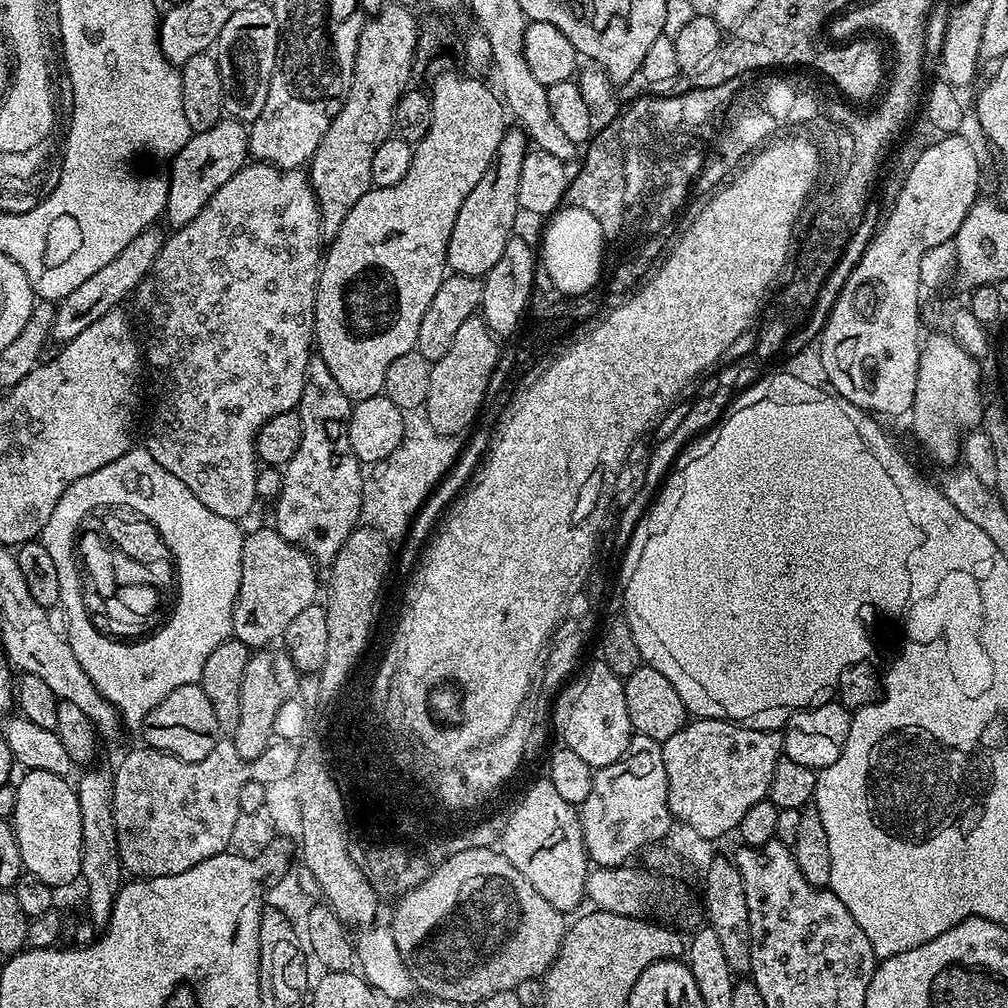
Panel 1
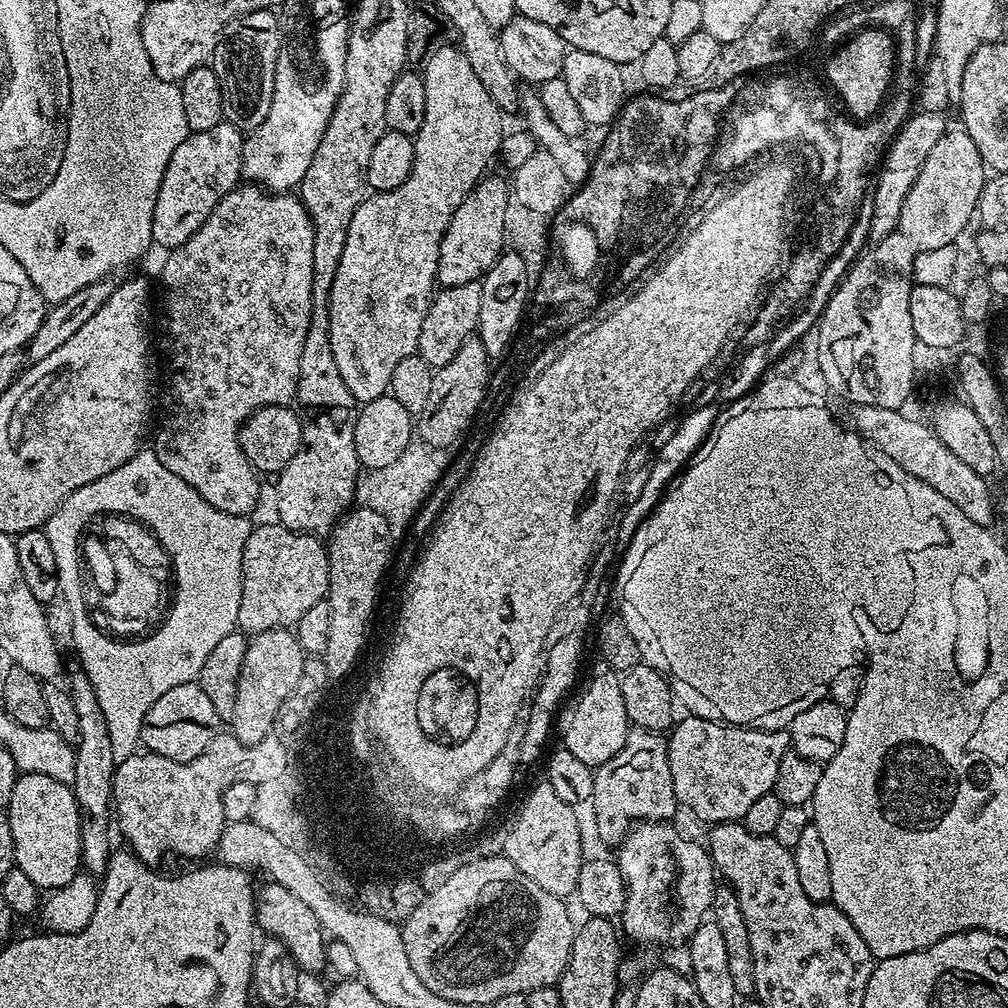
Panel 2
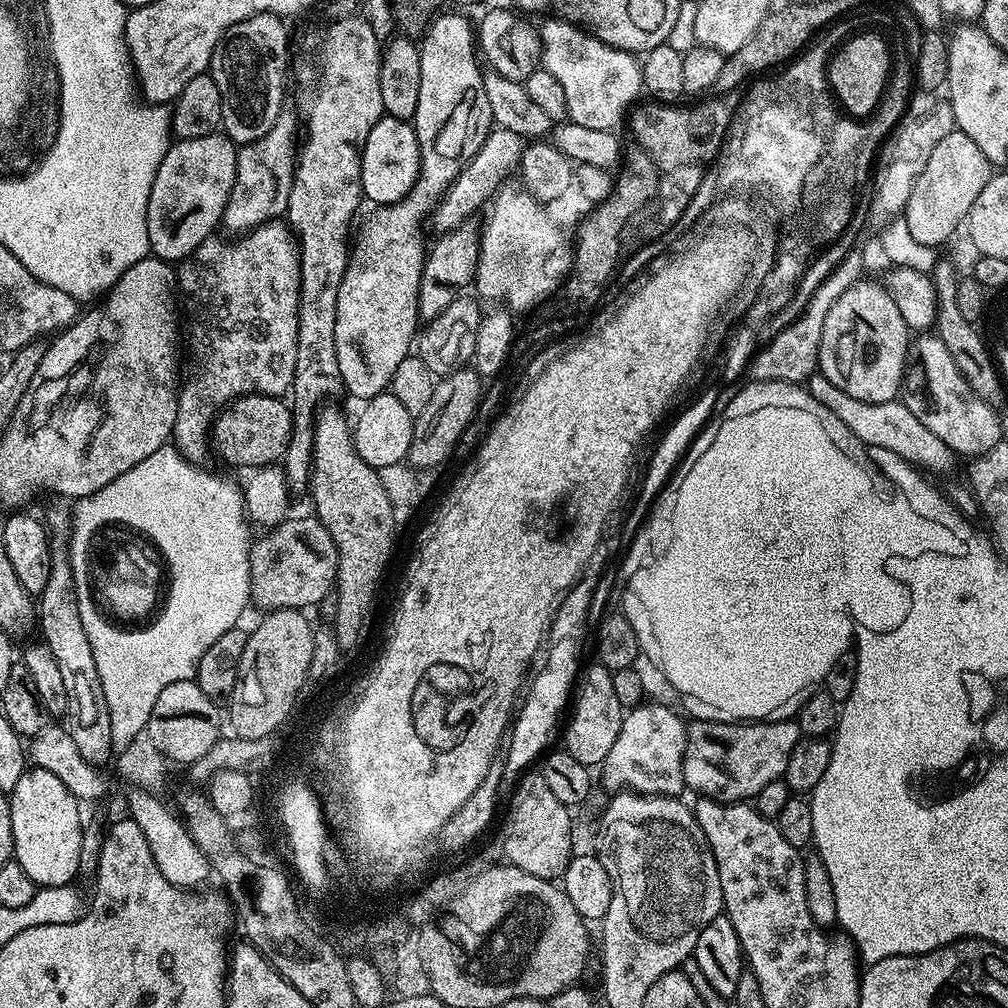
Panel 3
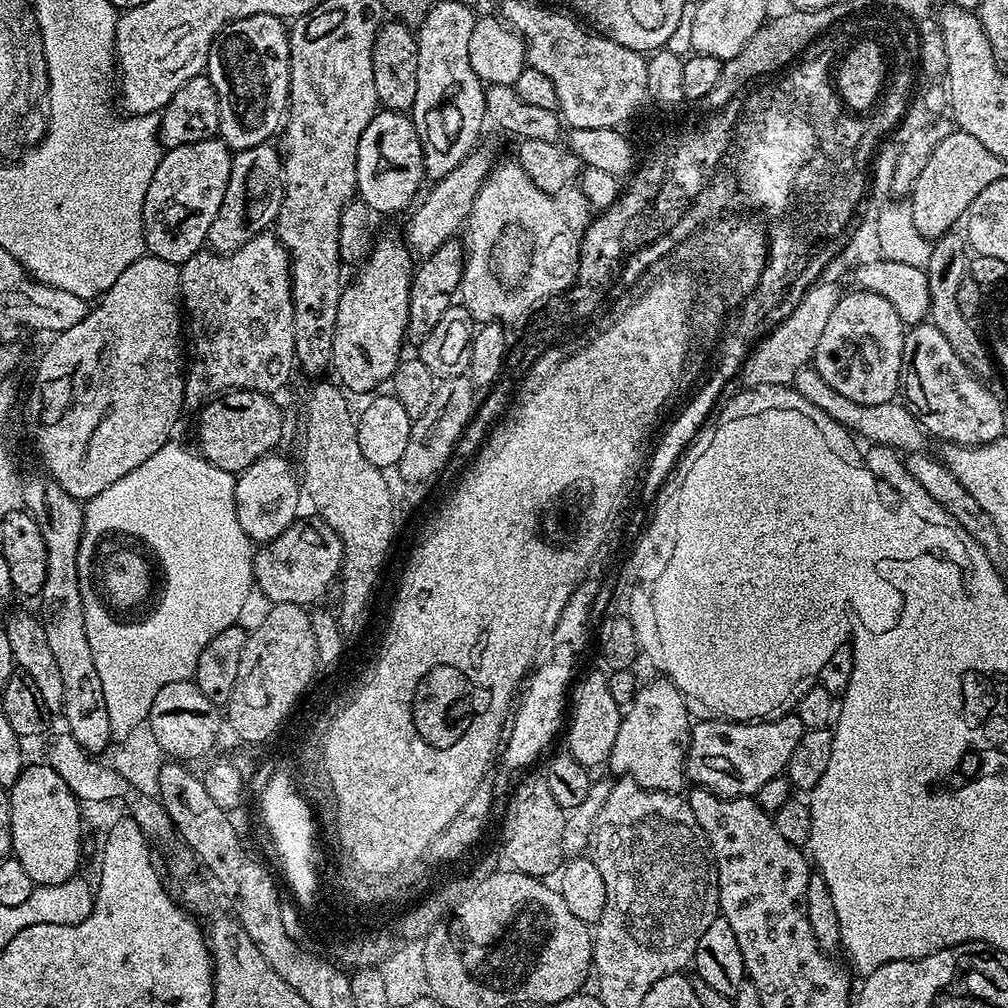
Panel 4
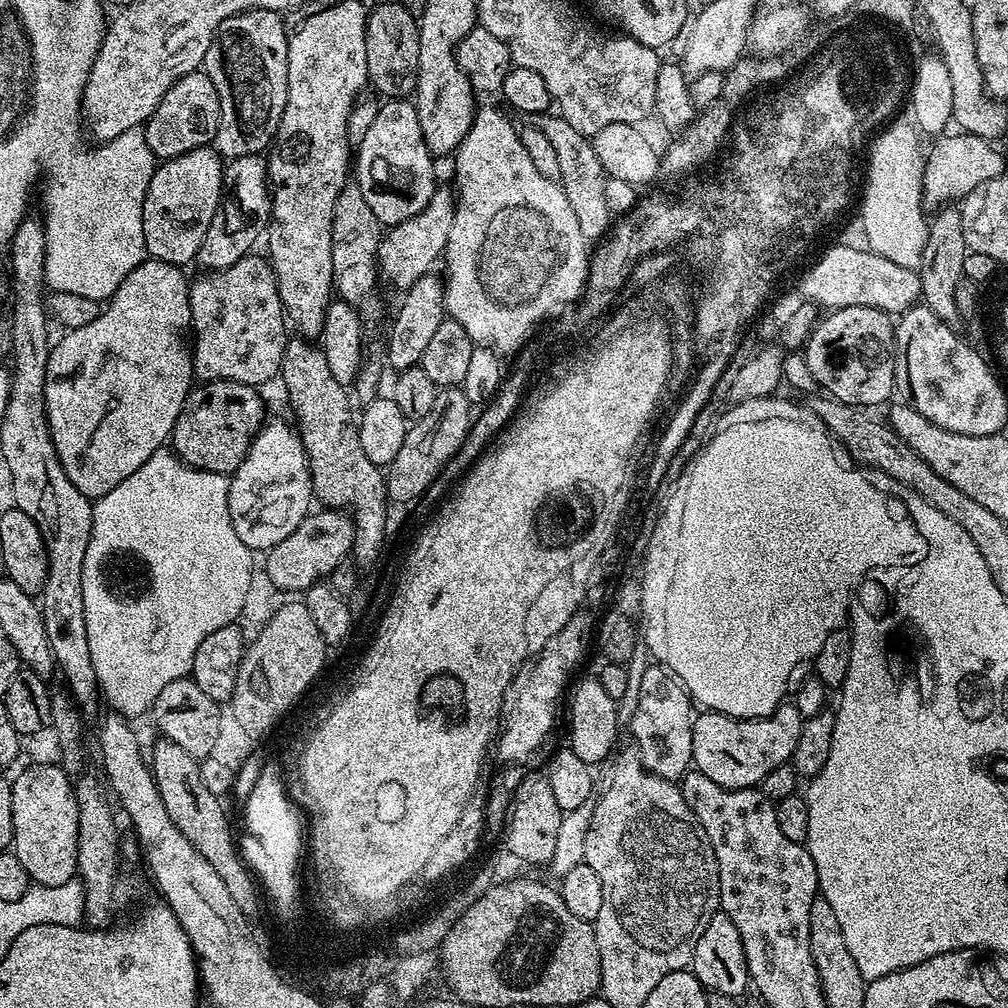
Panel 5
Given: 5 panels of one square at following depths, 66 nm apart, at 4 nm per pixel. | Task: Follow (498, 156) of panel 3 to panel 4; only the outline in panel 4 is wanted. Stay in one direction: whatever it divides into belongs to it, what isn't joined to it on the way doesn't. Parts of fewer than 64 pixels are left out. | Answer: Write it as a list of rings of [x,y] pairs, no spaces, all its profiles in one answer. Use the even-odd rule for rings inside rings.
[[[480,150],[473,152],[450,174],[437,181],[432,186],[434,188],[429,192],[428,197],[427,194],[423,197],[424,202],[420,206],[418,204],[411,213],[413,216],[408,224],[406,243],[417,257],[432,256],[434,250],[438,250],[438,246],[453,239],[465,227],[468,215],[472,213],[476,195],[480,193],[484,181],[488,179],[494,168],[491,158],[483,156],[482,152]]]

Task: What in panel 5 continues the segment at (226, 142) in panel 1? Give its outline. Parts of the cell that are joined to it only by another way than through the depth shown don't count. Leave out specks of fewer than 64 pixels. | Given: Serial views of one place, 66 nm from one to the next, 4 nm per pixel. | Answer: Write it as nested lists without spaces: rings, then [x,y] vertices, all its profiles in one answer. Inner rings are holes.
[[[212,146],[195,148],[172,160],[157,163],[156,173],[150,178],[150,186],[144,195],[142,212],[144,251],[151,259],[179,266],[195,261],[198,246],[202,246],[202,238],[206,238],[210,218],[214,218],[220,208],[220,198],[224,194],[224,165],[220,153]]]

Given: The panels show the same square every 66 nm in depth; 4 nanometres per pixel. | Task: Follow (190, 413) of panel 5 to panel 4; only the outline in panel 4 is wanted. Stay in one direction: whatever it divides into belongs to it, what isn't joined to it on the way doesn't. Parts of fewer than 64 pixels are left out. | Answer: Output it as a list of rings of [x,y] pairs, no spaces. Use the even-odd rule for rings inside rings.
[[[225,392],[223,396],[203,405],[199,413],[200,425],[196,428],[196,440],[200,443],[199,455],[222,470],[239,474],[258,462],[263,456],[273,455],[284,436],[284,416],[271,395],[262,392]]]

